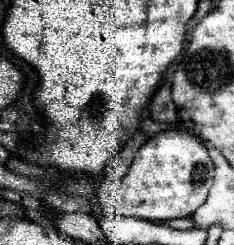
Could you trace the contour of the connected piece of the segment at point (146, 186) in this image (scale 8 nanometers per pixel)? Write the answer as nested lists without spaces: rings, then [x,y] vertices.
[[[185,130],[159,132],[157,136],[149,138],[135,152],[135,158],[133,158],[127,174],[121,178],[121,182],[113,194],[115,198],[111,200],[109,210],[113,210],[115,214],[133,216],[133,218],[149,220],[149,222],[165,222],[165,220],[173,220],[173,218],[187,218],[207,200],[209,188],[213,184],[213,172],[215,170],[213,170],[213,162],[209,158],[209,152],[193,134],[189,134]]]

